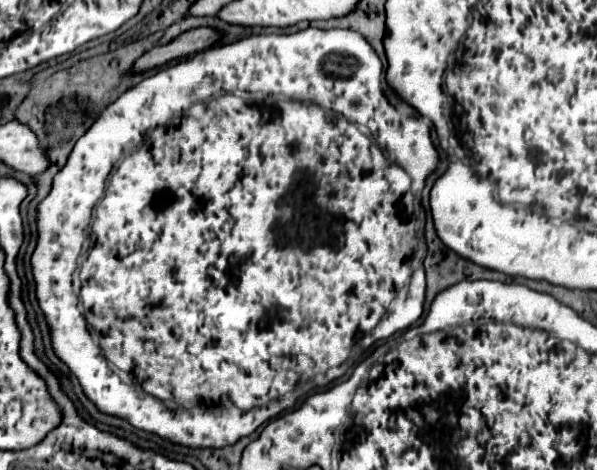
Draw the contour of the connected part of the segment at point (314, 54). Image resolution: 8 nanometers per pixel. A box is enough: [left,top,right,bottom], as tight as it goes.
[32,28,440,448]

